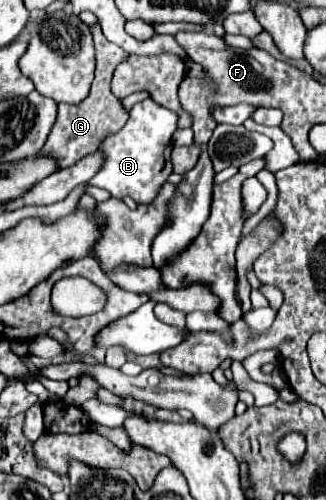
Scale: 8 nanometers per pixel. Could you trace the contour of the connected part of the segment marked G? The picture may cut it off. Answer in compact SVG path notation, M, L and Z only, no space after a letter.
M92 24L90 32L94 36L94 46L96 46L96 76L92 82L92 90L76 106L58 104L56 124L48 136L48 142L44 144L46 150L52 150L52 154L56 154L56 158L60 158L60 168L74 166L78 160L94 154L98 150L100 138L104 138L104 134L120 130L120 126L124 126L124 122L128 120L128 112L122 106L122 100L116 98L110 90L114 70L118 64L124 62L124 58L128 58L128 54L124 50L120 50L116 44L108 42L98 24Z

